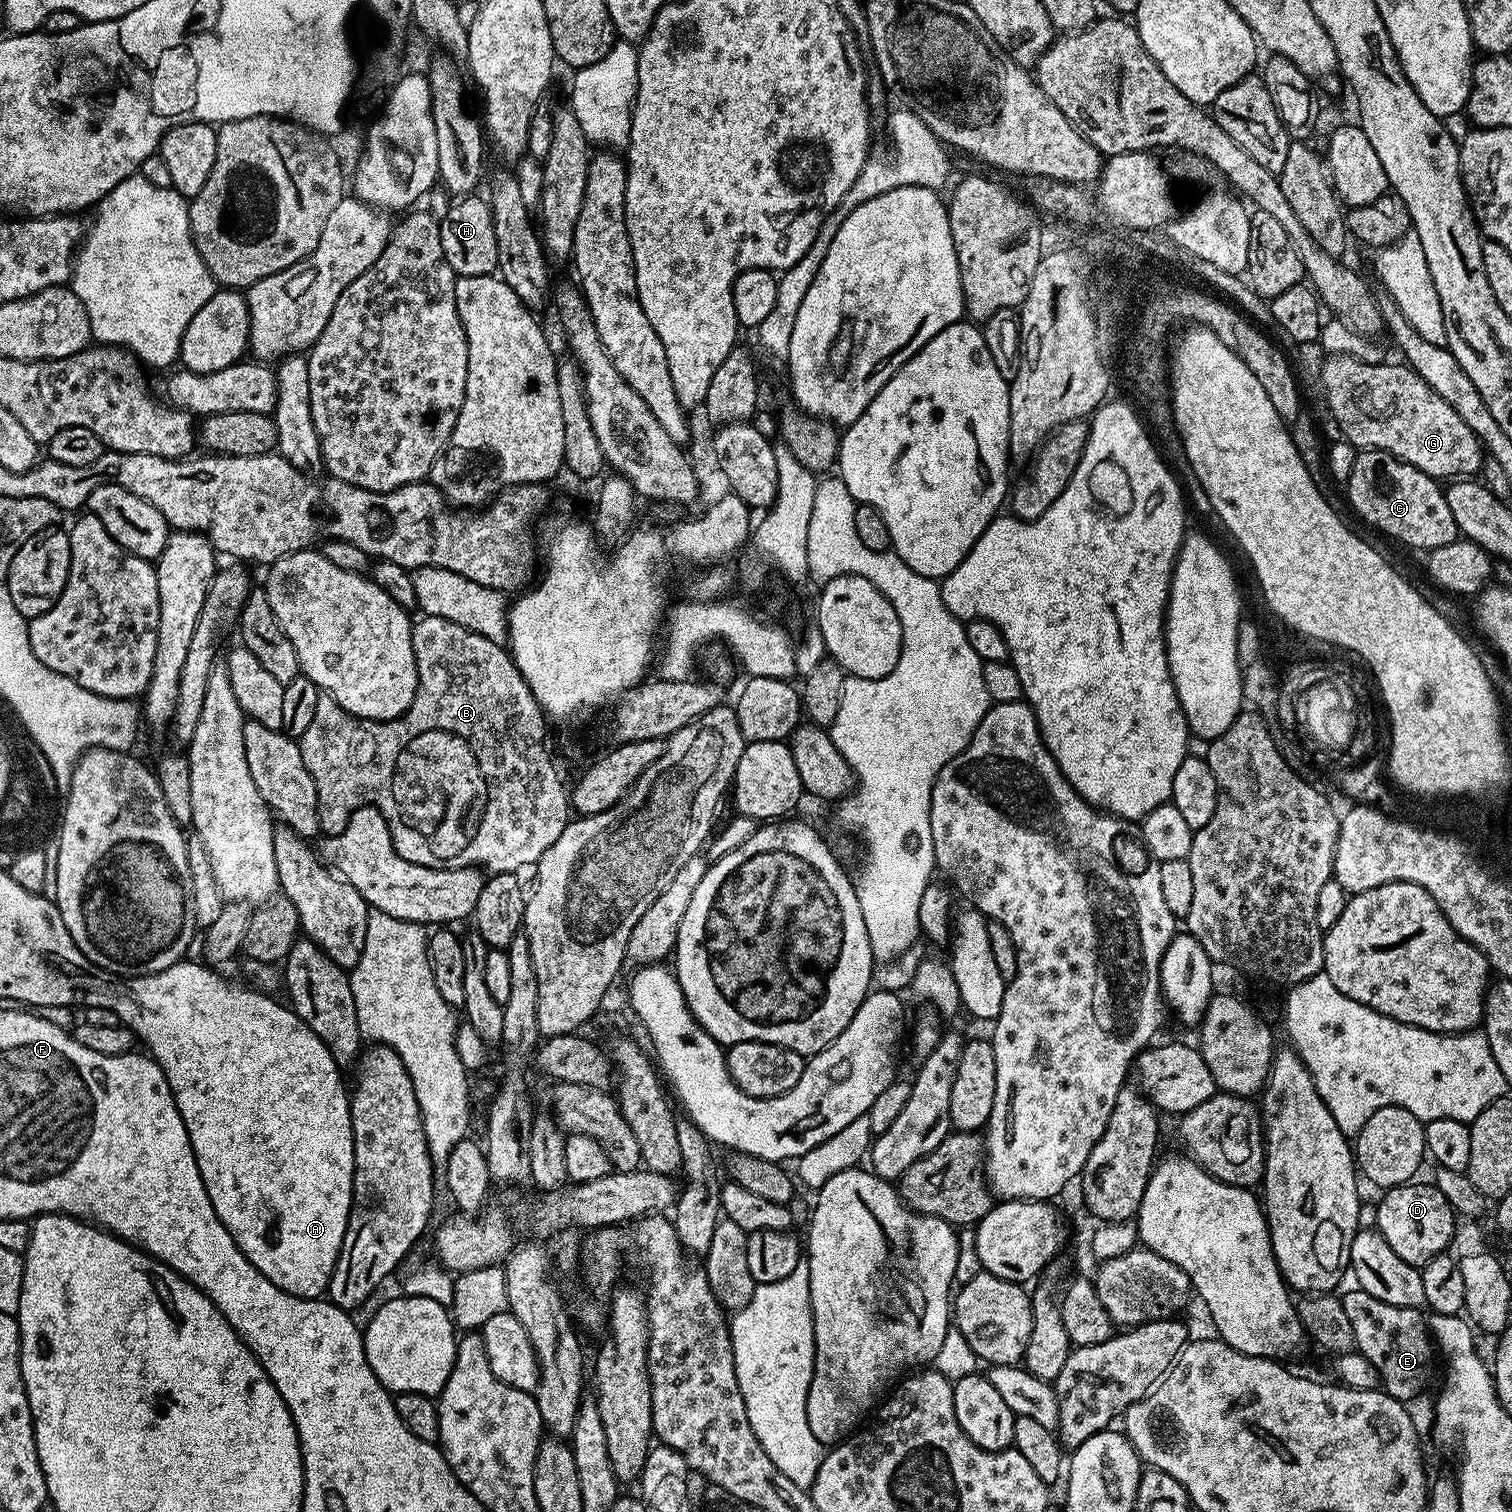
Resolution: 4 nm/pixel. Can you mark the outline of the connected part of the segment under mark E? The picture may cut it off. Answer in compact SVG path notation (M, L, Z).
M1359 1290L1343 1293L1346 1318L1350 1318L1350 1327L1354 1329L1355 1351L1361 1352L1374 1366L1374 1370L1380 1376L1380 1384L1383 1391L1395 1398L1411 1402L1420 1391L1428 1384L1432 1376L1432 1352L1434 1356L1434 1341L1430 1335L1428 1321L1425 1313L1420 1313L1419 1307L1390 1306L1390 1302L1382 1302L1370 1294Z

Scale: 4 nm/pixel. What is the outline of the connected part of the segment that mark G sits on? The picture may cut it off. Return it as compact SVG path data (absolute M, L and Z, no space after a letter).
M1341 352L1325 355L1320 365L1318 381L1324 387L1324 400L1328 403L1331 419L1336 420L1343 439L1350 441L1358 450L1388 452L1402 462L1422 470L1437 482L1448 482L1453 478L1472 478L1483 469L1486 452L1480 440L1458 418L1458 413L1450 407L1450 402L1438 398L1430 386L1407 363L1383 364L1362 362Z

